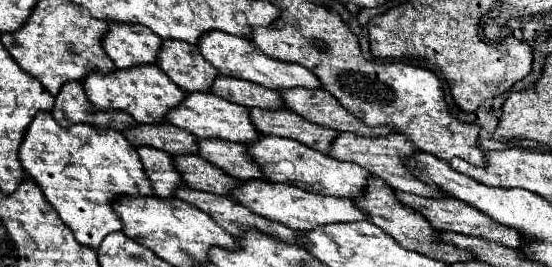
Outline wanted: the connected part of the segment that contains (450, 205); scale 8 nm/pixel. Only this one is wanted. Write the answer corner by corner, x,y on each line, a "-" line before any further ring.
396,192
396,196
404,206
420,210
422,216
440,232
448,230
448,232
456,232
456,234
460,232
460,234
466,234
466,236
478,236
478,238
494,240
494,242
510,246
510,248
520,246
520,234
516,234
516,230
508,230
508,226
500,226
498,222
492,222
492,218
488,218
484,212
480,212
472,206
466,206
466,202
458,202
456,198
450,198
450,196
438,200
438,198
424,198
424,196
406,194
406,192

